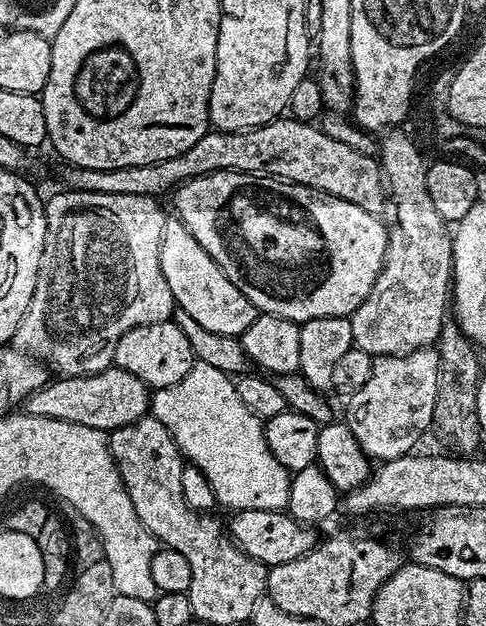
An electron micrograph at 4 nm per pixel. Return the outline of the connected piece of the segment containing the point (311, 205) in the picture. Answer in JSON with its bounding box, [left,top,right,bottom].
[173,171,390,325]

